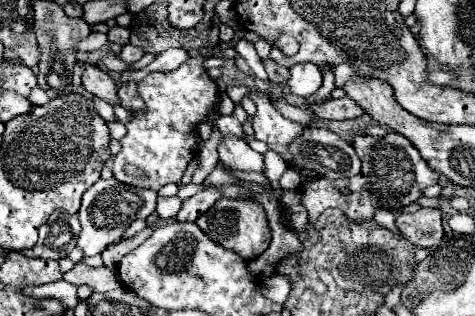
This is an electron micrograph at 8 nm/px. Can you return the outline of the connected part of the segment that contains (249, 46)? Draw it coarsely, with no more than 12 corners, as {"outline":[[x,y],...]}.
{"outline":[[245,38],[235,50],[256,77],[268,83],[268,75],[254,44]]}

